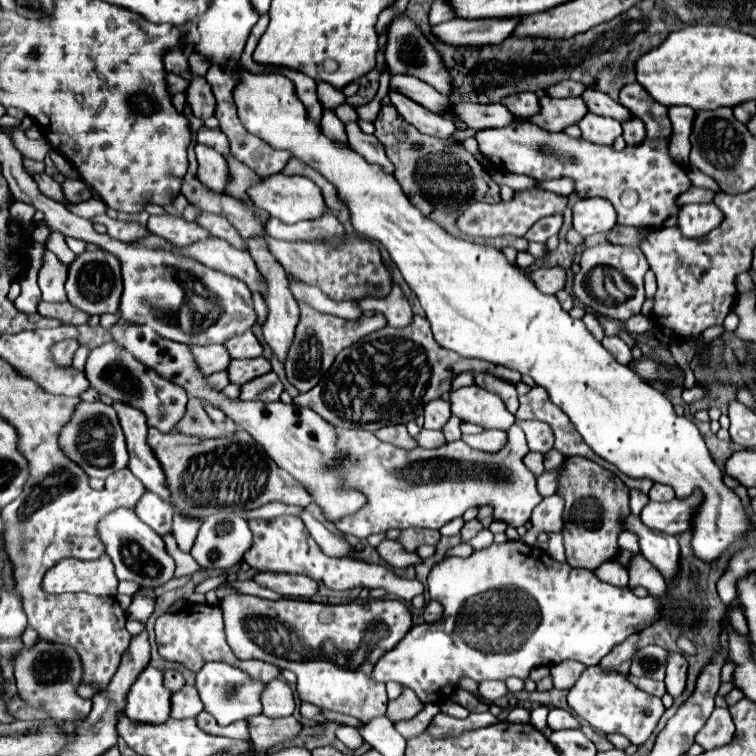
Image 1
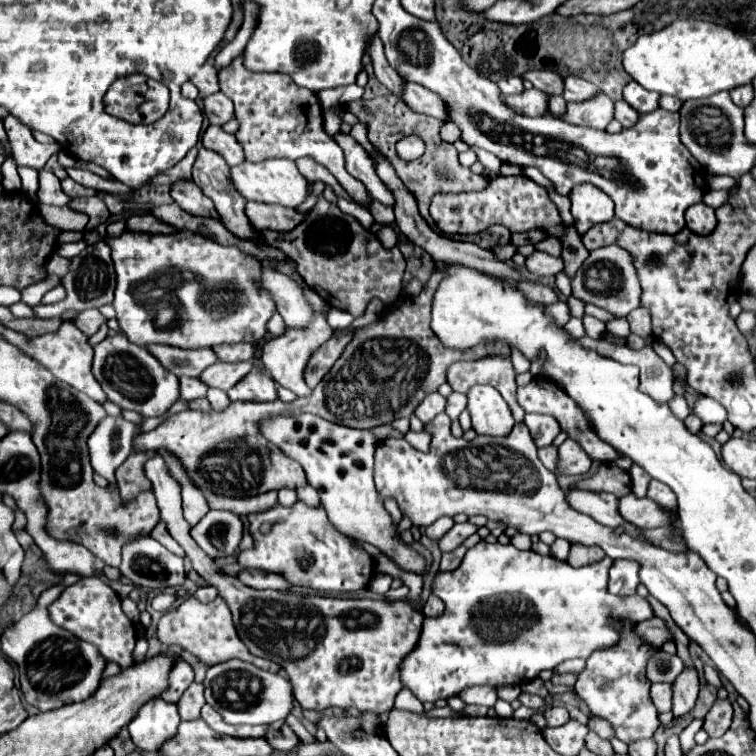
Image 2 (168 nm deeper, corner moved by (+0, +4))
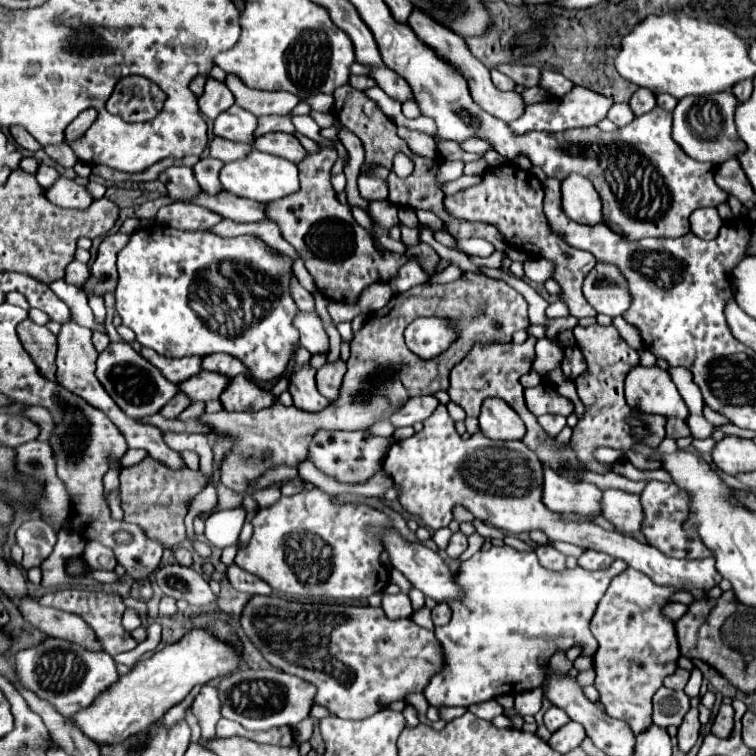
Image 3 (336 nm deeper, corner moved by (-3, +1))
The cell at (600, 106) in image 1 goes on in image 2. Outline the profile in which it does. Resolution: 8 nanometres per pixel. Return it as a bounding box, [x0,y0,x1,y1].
[563,76,601,102]

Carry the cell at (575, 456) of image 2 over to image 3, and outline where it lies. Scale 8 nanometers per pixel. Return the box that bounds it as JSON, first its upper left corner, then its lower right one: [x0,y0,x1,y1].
[572,325,666,473]

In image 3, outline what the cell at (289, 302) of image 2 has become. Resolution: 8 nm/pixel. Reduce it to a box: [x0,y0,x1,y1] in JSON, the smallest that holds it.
[294,313,330,355]

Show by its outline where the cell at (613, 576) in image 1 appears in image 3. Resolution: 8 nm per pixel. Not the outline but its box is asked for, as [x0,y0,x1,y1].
[590,567,680,735]

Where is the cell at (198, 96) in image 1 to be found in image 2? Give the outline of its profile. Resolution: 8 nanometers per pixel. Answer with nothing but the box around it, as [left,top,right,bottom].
[203,92,233,126]

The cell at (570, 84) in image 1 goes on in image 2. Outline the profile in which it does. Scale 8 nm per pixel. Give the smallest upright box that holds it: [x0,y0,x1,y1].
[523,70,563,96]

